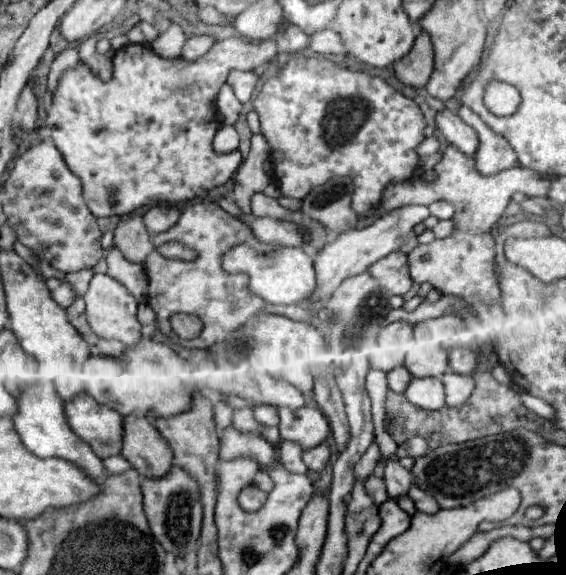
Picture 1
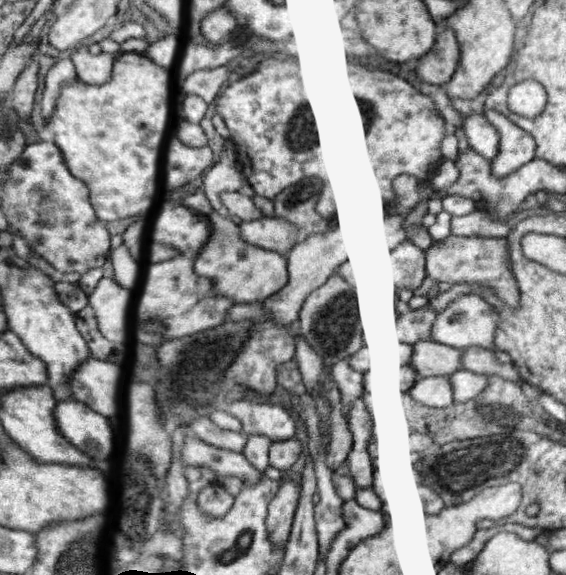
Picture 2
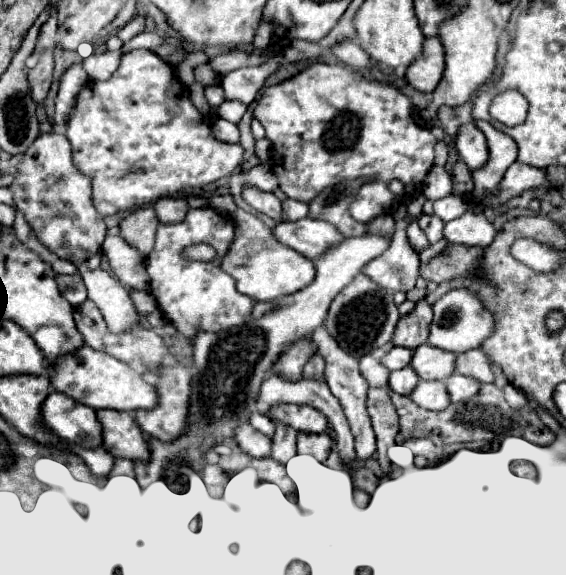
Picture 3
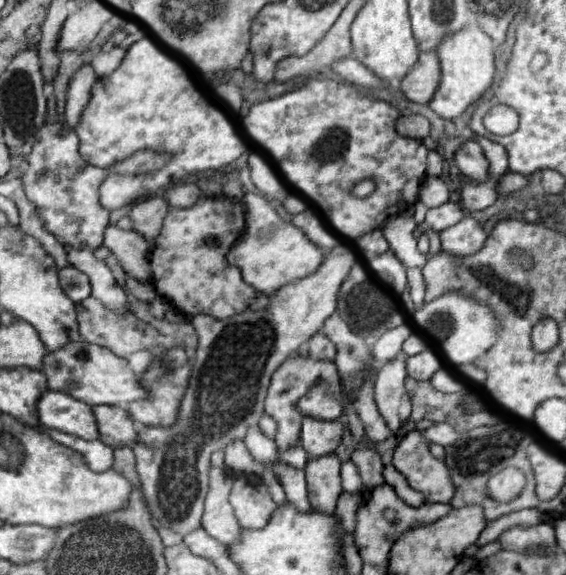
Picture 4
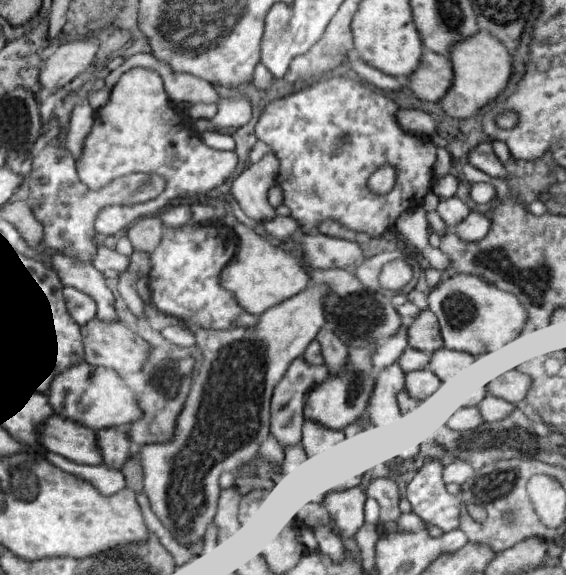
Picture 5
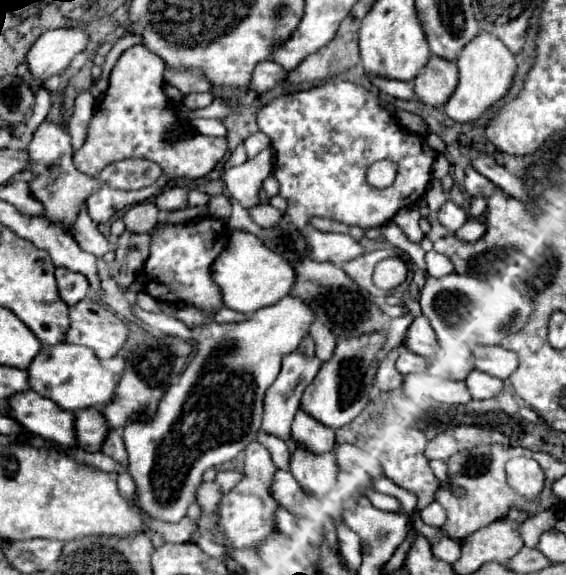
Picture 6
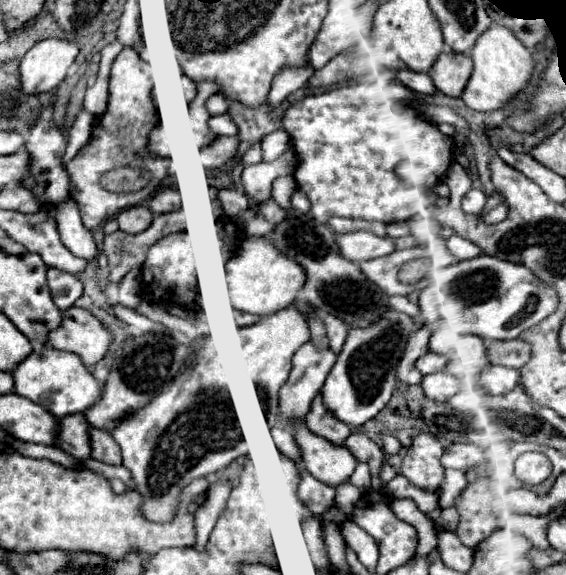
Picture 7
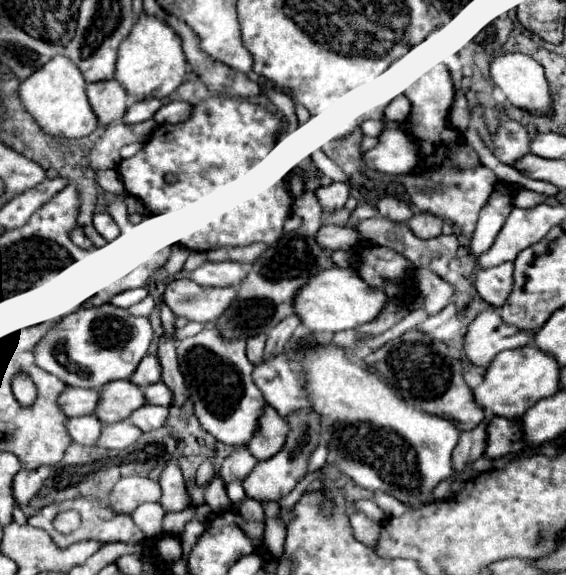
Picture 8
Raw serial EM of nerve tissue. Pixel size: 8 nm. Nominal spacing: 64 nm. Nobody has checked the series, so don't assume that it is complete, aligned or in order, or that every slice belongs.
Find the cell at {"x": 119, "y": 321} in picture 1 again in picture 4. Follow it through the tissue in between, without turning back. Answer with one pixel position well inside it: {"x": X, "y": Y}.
{"x": 103, "y": 286}

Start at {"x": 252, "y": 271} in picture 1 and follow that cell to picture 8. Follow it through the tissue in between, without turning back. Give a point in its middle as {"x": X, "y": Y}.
{"x": 333, "y": 301}

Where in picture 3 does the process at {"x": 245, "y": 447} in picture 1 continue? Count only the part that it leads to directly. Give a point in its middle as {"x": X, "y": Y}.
{"x": 233, "y": 460}

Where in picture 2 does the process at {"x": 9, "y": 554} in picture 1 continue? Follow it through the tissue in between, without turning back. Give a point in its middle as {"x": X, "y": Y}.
{"x": 8, "y": 551}

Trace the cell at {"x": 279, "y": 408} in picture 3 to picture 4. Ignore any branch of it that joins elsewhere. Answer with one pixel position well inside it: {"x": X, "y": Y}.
{"x": 317, "y": 405}

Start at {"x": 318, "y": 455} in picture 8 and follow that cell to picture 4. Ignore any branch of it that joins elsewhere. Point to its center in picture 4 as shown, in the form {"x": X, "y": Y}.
{"x": 297, "y": 457}

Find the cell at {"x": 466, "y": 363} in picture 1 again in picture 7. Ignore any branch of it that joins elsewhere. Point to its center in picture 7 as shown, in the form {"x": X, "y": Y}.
{"x": 514, "y": 355}

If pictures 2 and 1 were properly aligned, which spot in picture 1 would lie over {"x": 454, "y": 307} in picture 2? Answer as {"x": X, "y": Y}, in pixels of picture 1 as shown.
{"x": 438, "y": 312}

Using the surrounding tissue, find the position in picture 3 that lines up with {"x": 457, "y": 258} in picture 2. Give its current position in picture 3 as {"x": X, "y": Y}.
{"x": 447, "y": 262}

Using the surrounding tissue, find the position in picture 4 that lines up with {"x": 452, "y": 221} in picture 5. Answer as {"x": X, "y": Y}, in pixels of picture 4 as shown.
{"x": 443, "y": 229}

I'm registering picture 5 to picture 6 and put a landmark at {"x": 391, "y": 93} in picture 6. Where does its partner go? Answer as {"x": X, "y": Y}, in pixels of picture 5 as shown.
{"x": 389, "y": 91}

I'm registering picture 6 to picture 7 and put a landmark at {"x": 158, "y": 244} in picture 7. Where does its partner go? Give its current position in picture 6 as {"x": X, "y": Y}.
{"x": 165, "y": 238}

